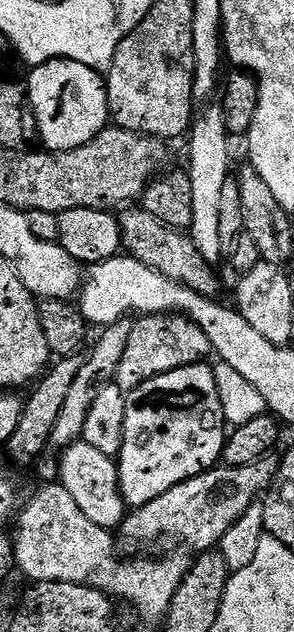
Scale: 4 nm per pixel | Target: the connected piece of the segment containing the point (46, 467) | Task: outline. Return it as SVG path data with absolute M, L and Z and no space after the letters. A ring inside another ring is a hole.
M126 317L104 327L100 331L101 336L98 338L90 356L84 359L81 371L77 372L77 377L73 380L71 391L68 391L64 407L61 408L57 423L54 424L48 451L36 463L35 469L37 468L37 474L41 478L39 480L42 483L51 484L58 479L58 453L82 437L86 417L94 401L97 400L98 393L101 392L103 385L110 385L114 381L116 368L120 366L121 357L125 354L125 347L129 342L129 336L132 335L133 326L134 321L130 317Z

